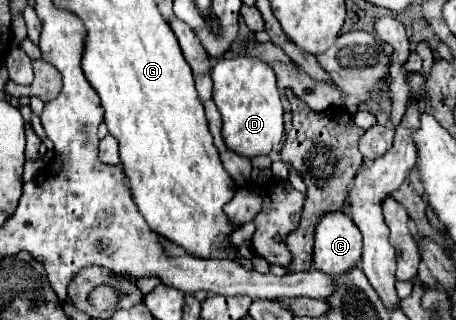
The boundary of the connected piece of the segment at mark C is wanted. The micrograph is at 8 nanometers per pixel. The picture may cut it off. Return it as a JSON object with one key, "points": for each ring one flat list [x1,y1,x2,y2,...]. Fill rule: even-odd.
{"points":[[344,212,322,216,316,228,314,266,330,276,352,270,362,258,362,234]]}

